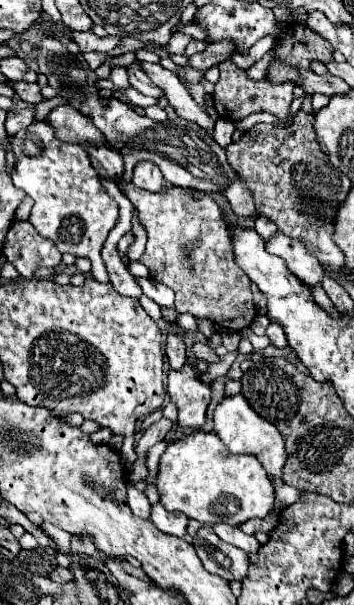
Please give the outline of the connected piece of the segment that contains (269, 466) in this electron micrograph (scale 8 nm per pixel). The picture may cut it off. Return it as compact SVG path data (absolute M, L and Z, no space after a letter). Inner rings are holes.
M237 394L233 398L225 398L217 406L213 422L215 422L213 432L223 440L223 444L229 448L231 454L253 454L263 464L263 468L267 470L267 474L271 478L281 480L283 466L285 466L285 460L287 460L283 436L279 434L279 430L271 422L263 420L259 414L253 412L253 408L249 406L249 402L245 400L243 394Z

